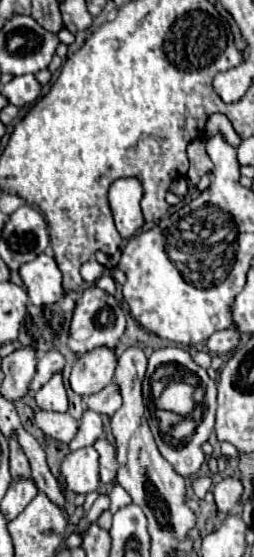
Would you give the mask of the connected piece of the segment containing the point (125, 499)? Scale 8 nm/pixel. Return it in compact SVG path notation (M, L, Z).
M113 482L111 492L109 492L109 498L111 498L111 508L109 508L111 514L115 514L119 508L131 504L131 496L129 496L117 482Z

